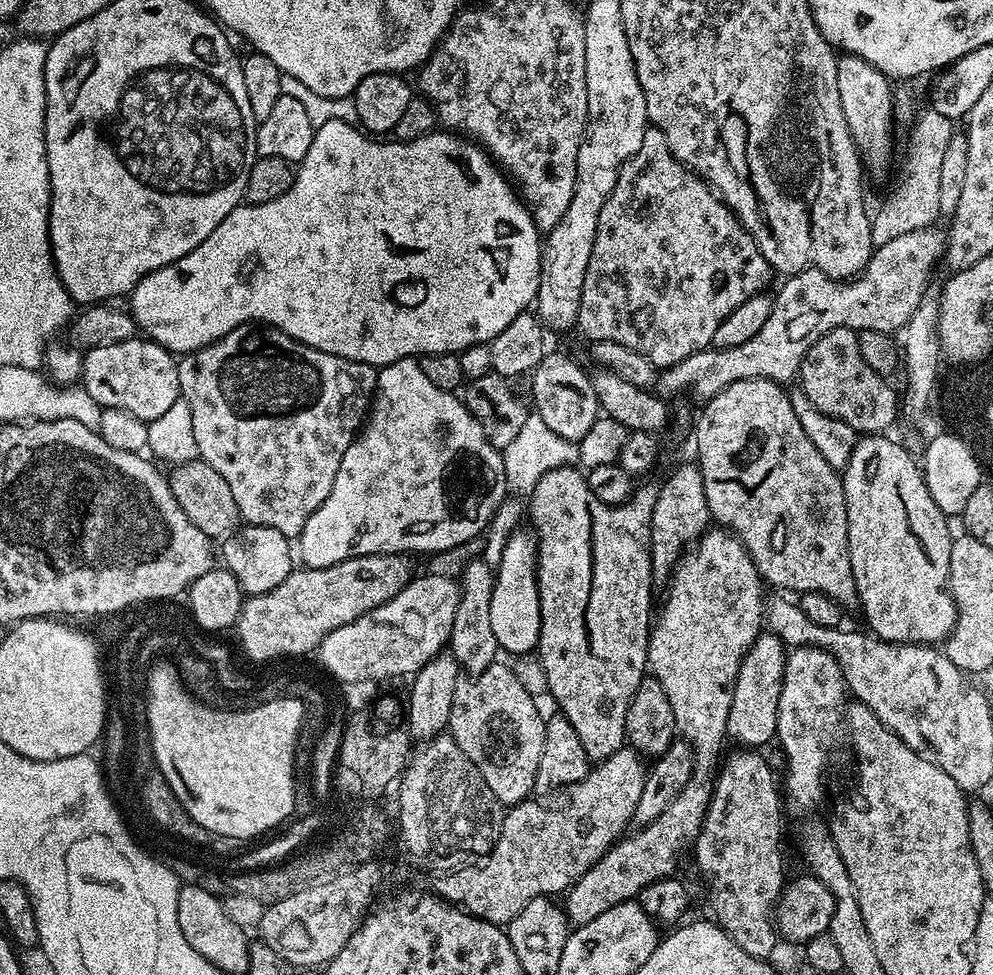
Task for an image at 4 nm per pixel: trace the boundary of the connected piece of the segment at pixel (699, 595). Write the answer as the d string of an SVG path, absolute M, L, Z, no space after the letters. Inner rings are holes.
M709 527L699 541L689 547L680 557L680 563L673 568L668 586L668 597L661 608L659 605L650 628L648 666L651 675L655 676L658 682L662 682L666 698L670 698L677 733L692 747L692 777L662 815L654 818L654 822L637 827L633 836L628 834L617 840L612 847L604 851L598 862L594 862L594 866L590 866L590 870L586 870L572 883L563 897L562 907L569 921L576 926L594 922L594 918L598 918L598 914L606 914L610 906L636 900L640 892L650 886L650 882L658 882L677 871L676 859L687 848L689 851L690 845L699 836L704 826L704 815L708 812L708 803L712 800L714 781L722 764L720 751L723 750L724 744L726 745L728 735L734 682L738 678L744 655L761 636L766 624L766 585L750 554L744 549L744 543L723 527Z

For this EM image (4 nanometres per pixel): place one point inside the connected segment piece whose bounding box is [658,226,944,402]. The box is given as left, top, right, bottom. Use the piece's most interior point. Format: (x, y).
(883, 297)

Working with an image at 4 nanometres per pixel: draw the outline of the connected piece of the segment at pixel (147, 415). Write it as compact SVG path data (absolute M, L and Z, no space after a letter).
M137 338L126 342L114 342L106 346L89 348L83 353L84 366L82 369L82 387L94 402L98 402L101 409L117 408L134 414L134 418L142 418L145 422L166 414L176 400L181 399L178 370L180 365L177 357L167 352L161 344L155 344L147 338Z

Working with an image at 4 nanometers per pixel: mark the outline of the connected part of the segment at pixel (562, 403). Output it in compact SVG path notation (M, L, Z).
M549 351L546 358L542 358L542 362L536 367L536 371L531 373L532 380L532 400L535 415L542 418L542 422L546 422L546 426L550 426L550 430L554 430L554 434L559 434L561 438L573 442L579 442L582 438L586 438L586 434L590 431L590 426L594 426L594 422L601 416L600 403L594 394L594 386L592 385L592 377L586 371L583 372L570 357L564 352Z

